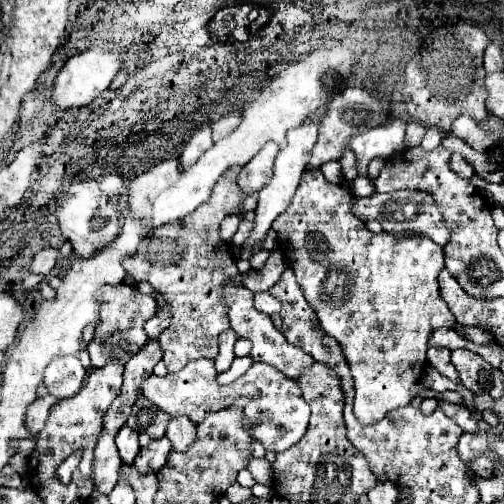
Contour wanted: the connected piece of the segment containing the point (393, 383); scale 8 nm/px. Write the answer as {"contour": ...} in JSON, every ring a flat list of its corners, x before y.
{"contour":[[306,170,292,204,274,220,272,228,278,234,278,248,284,250,306,300,318,316,322,332,338,340,350,366,356,386,354,416,358,416,360,422,370,424,412,402,410,390,424,374,430,334,438,328,452,328,456,320,442,300,438,286,438,276,444,268,442,246,424,236,394,238,388,232,374,234,366,230,358,216,354,216,352,208,354,194,348,186,326,182,320,170]]}

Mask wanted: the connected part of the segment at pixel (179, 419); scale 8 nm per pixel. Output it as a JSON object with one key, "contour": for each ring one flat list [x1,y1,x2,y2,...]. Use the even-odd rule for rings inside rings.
{"contour":[[176,416,176,418,172,418,172,420,168,422,166,436,170,438,174,450,184,452,184,450,194,442,196,426,194,426,194,422,192,422,188,416]]}

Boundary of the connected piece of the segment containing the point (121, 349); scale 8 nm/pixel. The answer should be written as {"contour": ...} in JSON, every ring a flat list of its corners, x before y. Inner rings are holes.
{"contour":[[128,284,106,286,100,310,102,310,102,322,96,328,92,342,88,344,92,366,102,368,110,362,126,364,126,360,134,356,148,342,148,336,144,332,144,322,156,314,156,300,152,296,142,294,136,286]]}

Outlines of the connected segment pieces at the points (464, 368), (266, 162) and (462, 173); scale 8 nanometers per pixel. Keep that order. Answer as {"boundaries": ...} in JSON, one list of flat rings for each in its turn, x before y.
{"boundaries":[[[458,348,458,350,452,350,452,364,460,374,460,382,472,394,490,392,494,368,482,356,478,356,466,348]],[[270,142,262,148,262,152,258,152,258,156,254,156,254,160,250,160,240,176,238,176,238,186,242,188,244,194,254,194,258,190,262,190,270,176,272,176,272,164,274,164,274,158,278,154,278,144]],[[452,154,452,158,450,158,450,168,452,168,460,178,472,178,472,176,474,176,472,166,470,166,460,154]]]}

